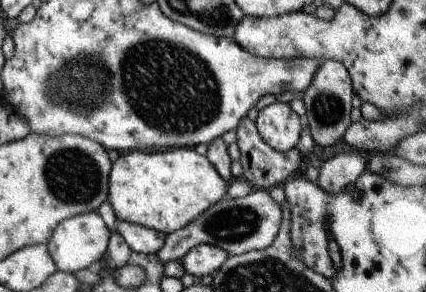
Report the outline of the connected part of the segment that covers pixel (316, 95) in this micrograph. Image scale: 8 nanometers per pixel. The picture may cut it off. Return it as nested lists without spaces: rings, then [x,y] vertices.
[[[333,60],[321,61],[315,70],[311,84],[303,92],[302,101],[305,105],[303,119],[307,122],[307,129],[314,145],[320,147],[333,146],[342,139],[345,130],[350,126],[351,98],[353,98],[351,78],[346,67]]]

